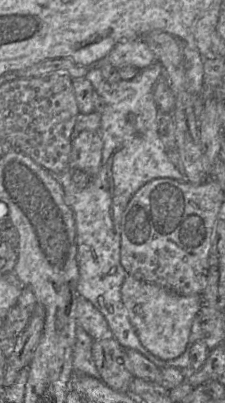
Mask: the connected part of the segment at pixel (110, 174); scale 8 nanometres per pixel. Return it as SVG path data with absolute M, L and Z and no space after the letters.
M158 61L139 70L134 78L120 79L116 83L108 83L99 68L90 68L85 77L105 103L98 130L103 141L100 170L91 177L85 188L74 184L70 167L62 173L51 174L61 184L65 202L74 213L79 296L88 300L103 315L113 338L123 348L137 350L159 368L177 367L190 370L191 348L196 341L203 338L198 314L193 319L185 351L175 359L162 360L140 343L121 297L121 287L128 274L120 262L121 220L127 204L132 196L151 180L171 178L188 182L168 158L158 133L159 110L153 98L153 87L163 75L163 67Z

